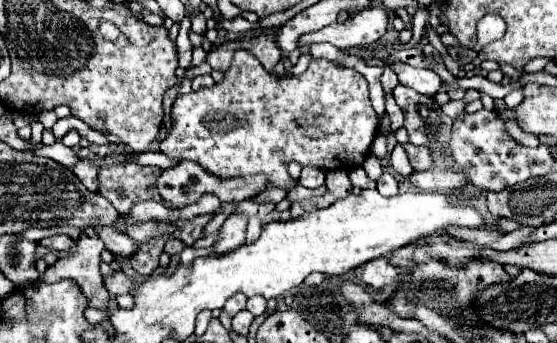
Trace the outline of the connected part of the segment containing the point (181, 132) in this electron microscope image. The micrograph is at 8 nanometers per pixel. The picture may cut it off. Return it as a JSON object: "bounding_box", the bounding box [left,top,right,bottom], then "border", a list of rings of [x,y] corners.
{"bounding_box":[161,53,379,191],"border":[[[237,53],[221,83],[177,97],[173,103],[171,119],[173,129],[161,141],[161,151],[167,157],[193,159],[207,173],[213,173],[221,179],[265,175],[267,189],[281,187],[287,191],[291,191],[297,181],[287,173],[285,163],[297,161],[301,167],[351,171],[353,167],[363,165],[379,129],[379,115],[371,105],[369,85],[365,77],[355,69],[341,67],[335,61],[327,59],[313,59],[305,73],[279,77],[265,71],[261,63],[249,53]]]}

